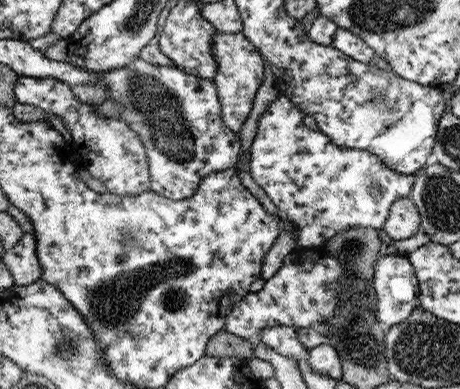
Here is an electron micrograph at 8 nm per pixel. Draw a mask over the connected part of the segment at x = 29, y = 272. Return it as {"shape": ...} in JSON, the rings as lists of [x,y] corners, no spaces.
{"shape":[[[23,233],[22,239],[12,248],[5,250],[1,258],[14,276],[15,286],[28,286],[42,279],[38,240],[33,233]]]}

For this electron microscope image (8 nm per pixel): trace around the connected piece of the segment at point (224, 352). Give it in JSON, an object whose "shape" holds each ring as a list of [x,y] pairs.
{"shape":[[[226,329],[211,337],[207,342],[206,356],[224,358],[238,355],[249,360],[253,356],[255,340],[240,338]]]}

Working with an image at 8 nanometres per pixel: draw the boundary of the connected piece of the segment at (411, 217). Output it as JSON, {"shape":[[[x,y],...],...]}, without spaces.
{"shape":[[[410,197],[392,204],[390,214],[384,223],[384,232],[392,241],[402,241],[416,234],[420,229],[421,216]]]}

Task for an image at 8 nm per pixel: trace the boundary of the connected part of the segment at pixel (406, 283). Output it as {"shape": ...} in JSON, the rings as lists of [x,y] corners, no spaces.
{"shape":[[[386,254],[375,262],[373,286],[376,292],[376,314],[386,329],[411,317],[419,307],[419,279],[410,259],[404,254]]]}

